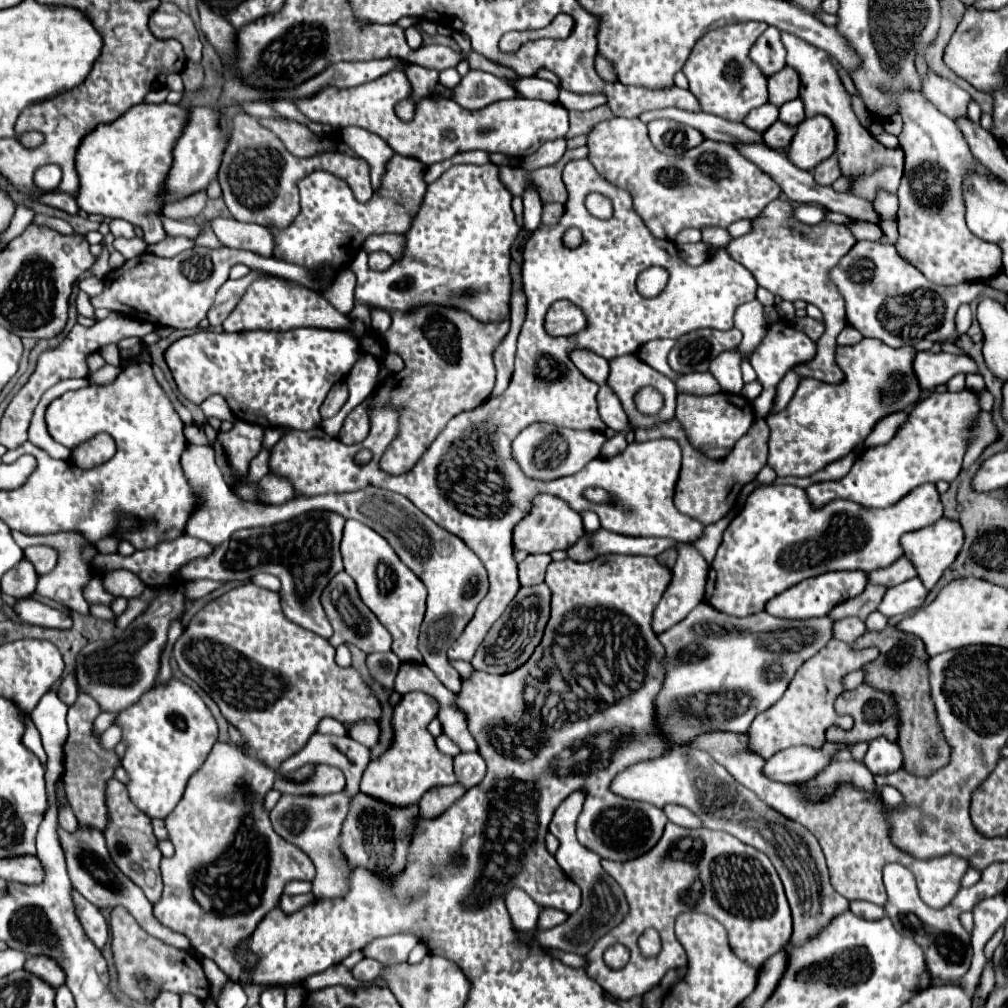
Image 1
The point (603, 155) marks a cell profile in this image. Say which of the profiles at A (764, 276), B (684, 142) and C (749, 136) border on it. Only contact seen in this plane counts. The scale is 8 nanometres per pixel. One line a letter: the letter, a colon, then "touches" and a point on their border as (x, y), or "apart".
A: touches (765, 207)
B: touches (664, 152)
C: touches (719, 141)

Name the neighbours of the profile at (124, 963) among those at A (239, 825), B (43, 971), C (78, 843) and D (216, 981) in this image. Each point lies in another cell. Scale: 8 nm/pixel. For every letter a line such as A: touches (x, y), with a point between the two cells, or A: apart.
A: touches (195, 952)
B: apart
C: touches (148, 932)
D: touches (205, 976)

